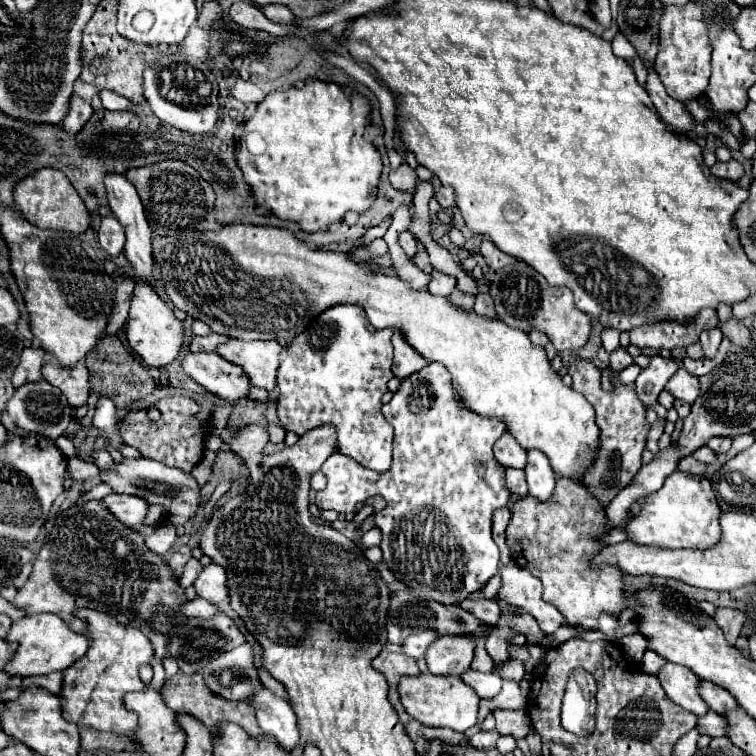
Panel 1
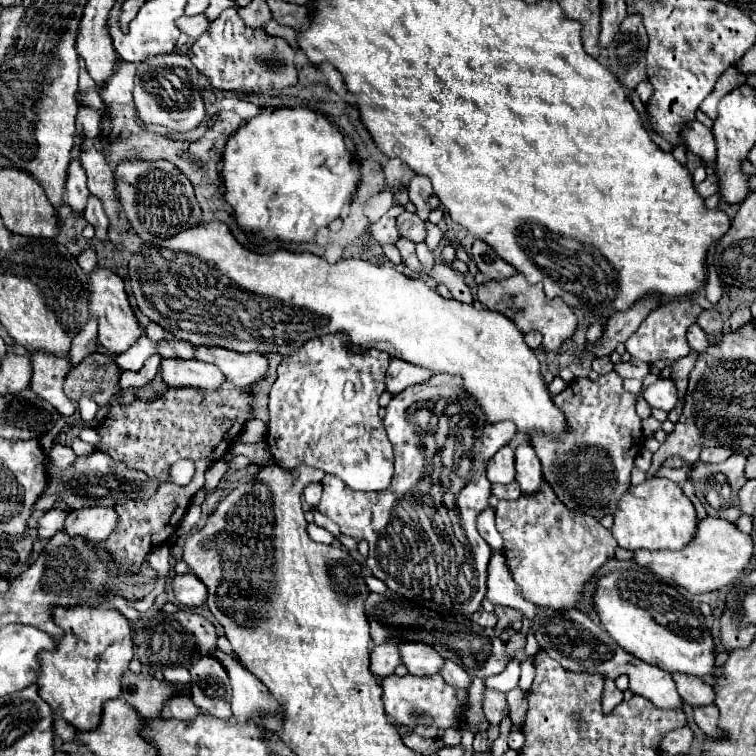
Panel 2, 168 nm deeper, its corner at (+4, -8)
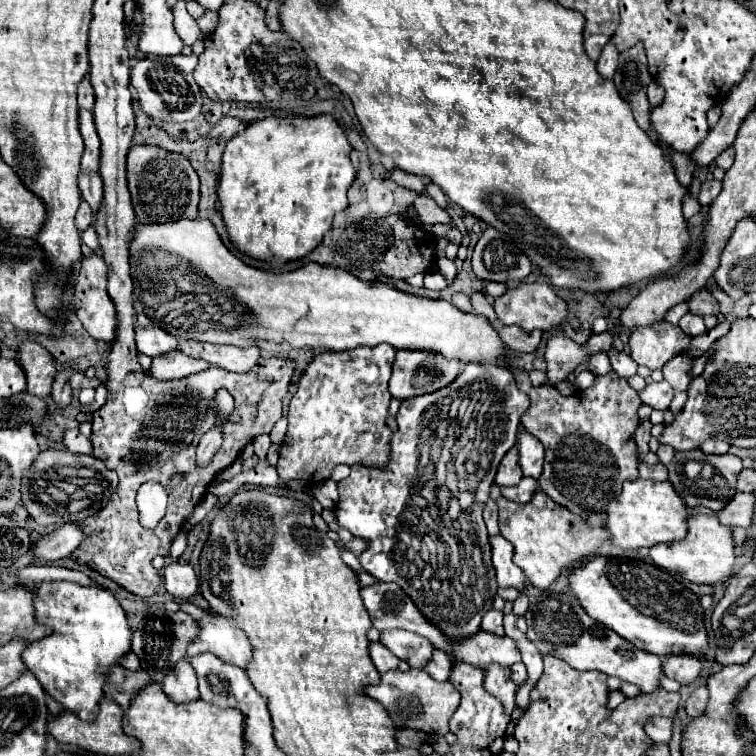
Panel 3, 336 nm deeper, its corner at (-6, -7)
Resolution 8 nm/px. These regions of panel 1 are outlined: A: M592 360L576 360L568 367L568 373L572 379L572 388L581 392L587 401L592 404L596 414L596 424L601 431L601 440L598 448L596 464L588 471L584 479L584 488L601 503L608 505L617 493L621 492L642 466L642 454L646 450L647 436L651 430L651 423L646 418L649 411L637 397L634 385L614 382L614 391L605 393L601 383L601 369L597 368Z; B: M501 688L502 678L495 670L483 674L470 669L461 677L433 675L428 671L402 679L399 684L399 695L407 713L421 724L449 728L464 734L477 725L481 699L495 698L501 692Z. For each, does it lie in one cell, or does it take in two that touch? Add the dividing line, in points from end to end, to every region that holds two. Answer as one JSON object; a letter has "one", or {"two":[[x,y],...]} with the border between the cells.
{"A":"one","B":{"two":[[460,679],[471,688],[481,698]]}}

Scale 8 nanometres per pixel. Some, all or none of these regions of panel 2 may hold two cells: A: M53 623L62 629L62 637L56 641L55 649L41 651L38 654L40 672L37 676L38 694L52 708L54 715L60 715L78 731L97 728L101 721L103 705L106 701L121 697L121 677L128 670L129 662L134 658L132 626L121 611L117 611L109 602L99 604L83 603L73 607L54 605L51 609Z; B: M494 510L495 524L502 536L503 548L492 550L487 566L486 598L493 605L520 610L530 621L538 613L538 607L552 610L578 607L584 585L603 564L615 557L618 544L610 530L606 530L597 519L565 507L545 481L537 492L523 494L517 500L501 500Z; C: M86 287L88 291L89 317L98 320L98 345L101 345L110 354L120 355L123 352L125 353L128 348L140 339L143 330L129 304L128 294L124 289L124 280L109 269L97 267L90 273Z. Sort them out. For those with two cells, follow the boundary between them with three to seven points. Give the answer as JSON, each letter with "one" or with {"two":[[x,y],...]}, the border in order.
{"A":"one","B":{"two":[[502,549],[506,566],[521,589],[521,593],[537,607]]},"C":"one"}

